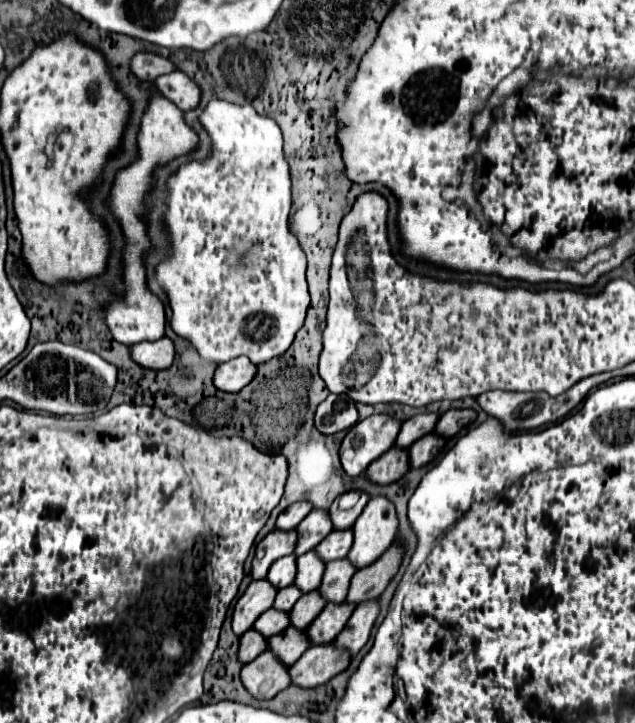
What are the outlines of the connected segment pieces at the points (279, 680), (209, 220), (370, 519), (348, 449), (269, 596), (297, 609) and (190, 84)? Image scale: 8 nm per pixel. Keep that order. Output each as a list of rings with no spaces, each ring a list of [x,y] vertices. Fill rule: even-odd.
[[[266,650],[254,662],[244,664],[242,682],[252,696],[260,700],[274,698],[290,684],[288,666],[284,666],[272,650]]]
[[[212,100],[206,110],[200,116],[202,126],[208,130],[210,138],[212,138],[212,156],[208,160],[192,160],[183,164],[170,178],[170,200],[168,200],[168,224],[170,224],[170,234],[172,234],[172,248],[174,254],[156,268],[156,277],[160,286],[165,290],[169,304],[172,306],[172,328],[178,336],[188,338],[196,350],[200,352],[200,356],[204,360],[212,360],[212,362],[228,362],[240,354],[248,356],[254,364],[264,364],[276,356],[282,356],[296,332],[302,328],[304,318],[306,318],[306,310],[310,304],[310,296],[308,296],[308,284],[306,284],[306,256],[298,246],[298,240],[294,238],[294,234],[288,228],[288,214],[290,214],[290,204],[292,204],[292,192],[290,192],[290,172],[288,172],[288,162],[284,158],[282,152],[282,132],[278,128],[276,122],[272,122],[270,118],[260,116],[252,106],[244,104],[232,104],[232,102],[224,102],[224,100]]]
[[[372,498],[354,524],[354,544],[348,554],[356,568],[378,560],[394,542],[398,532],[398,516],[394,504],[384,498]]]
[[[372,414],[354,424],[340,446],[340,460],[348,476],[360,476],[364,470],[390,450],[396,442],[402,422],[388,414]]]
[[[264,578],[264,580],[254,580],[248,590],[240,596],[240,600],[234,606],[232,614],[232,630],[242,636],[246,630],[254,626],[258,616],[272,608],[274,598],[278,590]]]
[[[312,590],[312,592],[306,592],[296,604],[294,608],[290,610],[290,620],[292,620],[292,626],[300,628],[300,630],[306,630],[312,620],[324,610],[326,606],[326,600],[322,598],[320,590]]]
[[[180,70],[156,78],[156,86],[170,102],[174,102],[184,112],[194,110],[200,104],[200,86]]]

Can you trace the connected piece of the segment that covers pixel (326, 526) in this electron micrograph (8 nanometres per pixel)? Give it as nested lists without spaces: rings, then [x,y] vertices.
[[[314,508],[296,528],[298,530],[298,544],[296,544],[296,556],[302,556],[304,552],[316,548],[330,532],[332,532],[332,520],[328,510]]]

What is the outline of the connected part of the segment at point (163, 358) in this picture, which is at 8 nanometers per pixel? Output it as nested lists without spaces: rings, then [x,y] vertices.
[[[166,336],[156,340],[156,342],[134,344],[134,346],[130,346],[130,352],[132,352],[134,362],[138,362],[140,366],[150,368],[150,370],[170,368],[174,362],[174,356],[176,356],[174,342]]]

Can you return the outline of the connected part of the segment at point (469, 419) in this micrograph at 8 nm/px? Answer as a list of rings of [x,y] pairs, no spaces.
[[[452,408],[440,416],[434,432],[440,432],[444,438],[452,438],[454,434],[458,434],[464,426],[472,424],[474,420],[476,420],[476,412],[472,408],[464,408],[464,410]]]

